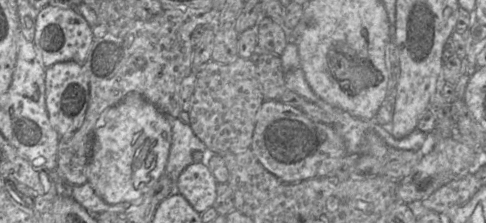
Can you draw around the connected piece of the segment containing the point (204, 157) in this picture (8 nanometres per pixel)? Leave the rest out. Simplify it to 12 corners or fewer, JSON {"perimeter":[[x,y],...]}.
{"perimeter":[[171,115],[165,175],[176,182],[194,162],[210,152],[188,123]]}

